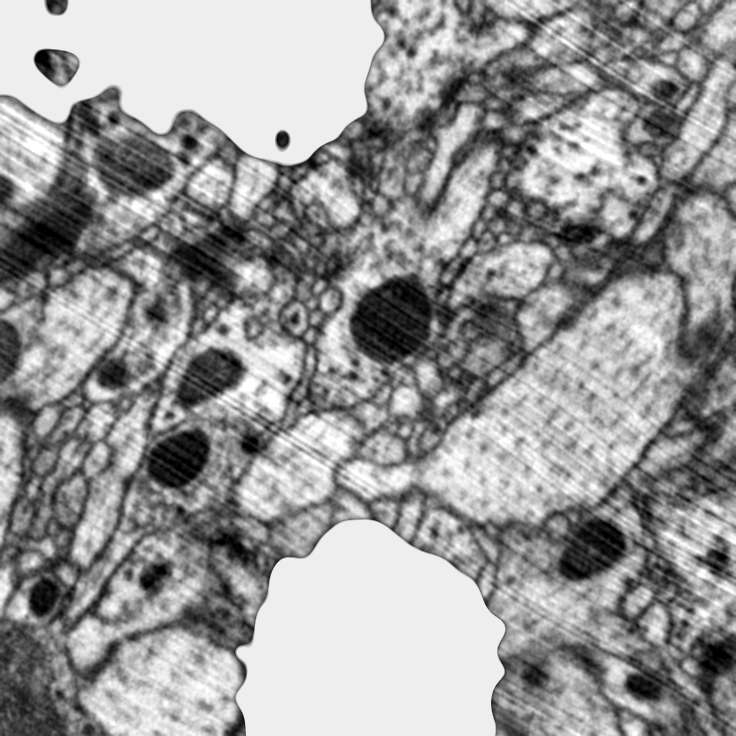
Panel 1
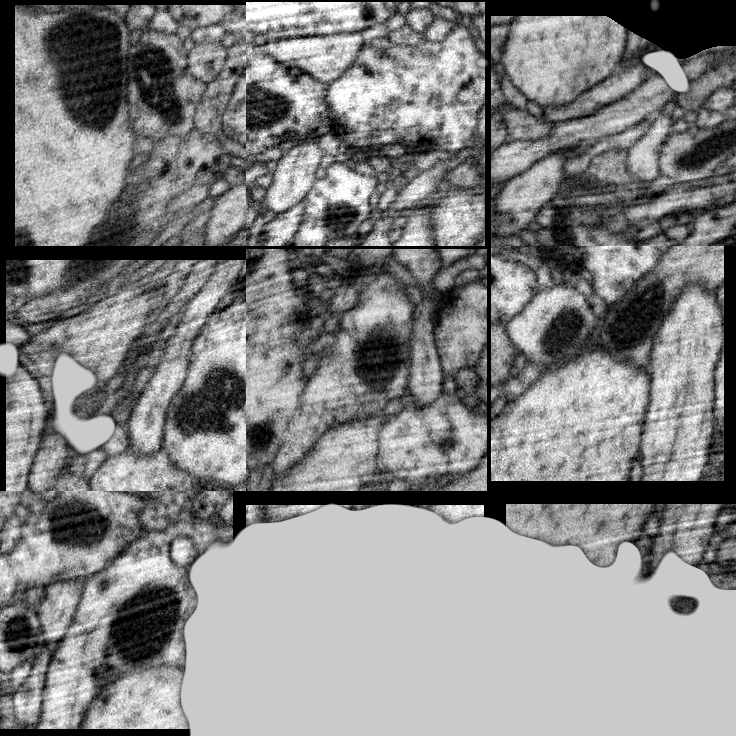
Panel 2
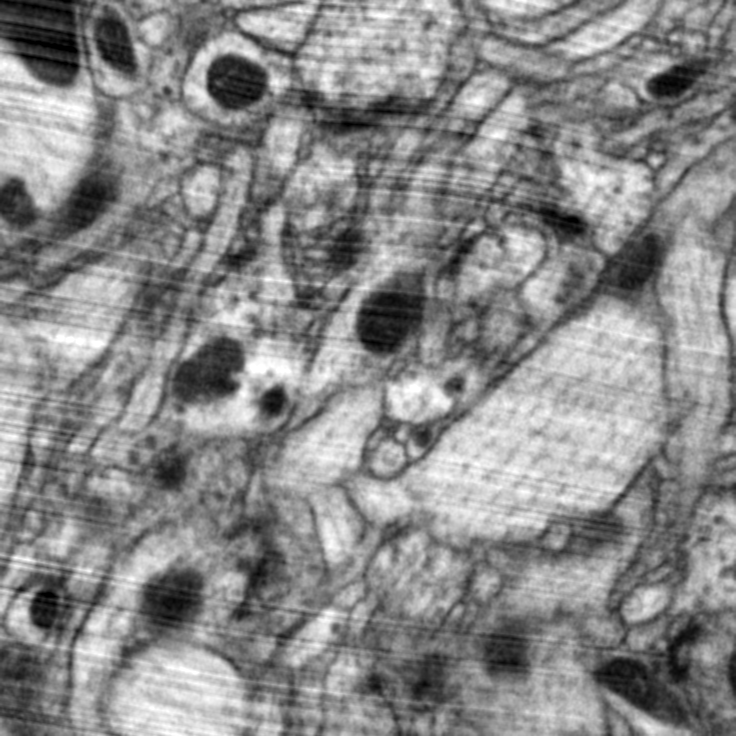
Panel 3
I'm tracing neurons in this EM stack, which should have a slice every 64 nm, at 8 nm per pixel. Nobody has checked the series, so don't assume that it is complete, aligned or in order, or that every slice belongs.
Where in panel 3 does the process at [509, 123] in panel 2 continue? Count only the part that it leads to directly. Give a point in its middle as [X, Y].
[526, 61]

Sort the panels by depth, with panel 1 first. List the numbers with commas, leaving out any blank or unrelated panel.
1, 3, 2

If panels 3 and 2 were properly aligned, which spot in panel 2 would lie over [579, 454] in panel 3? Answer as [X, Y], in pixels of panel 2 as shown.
[581, 527]

